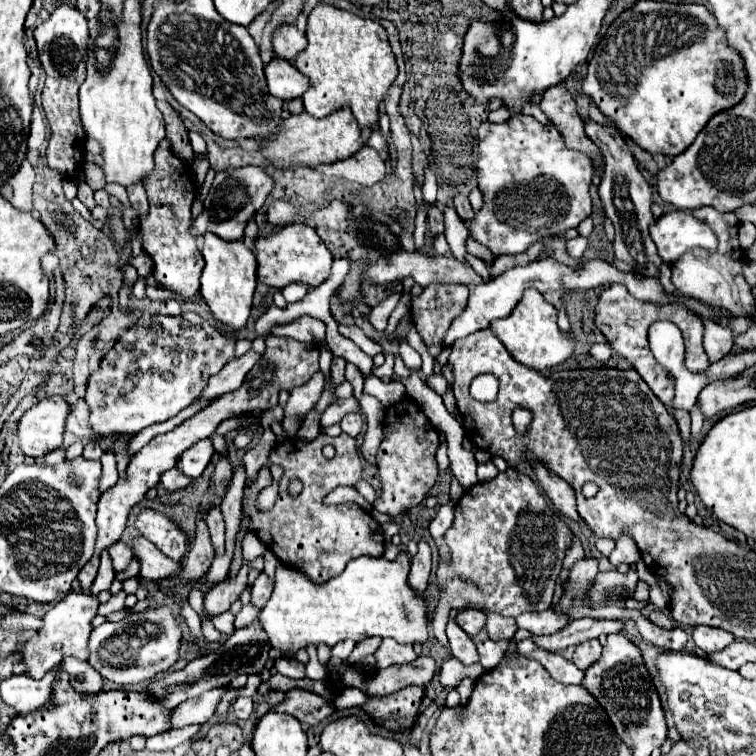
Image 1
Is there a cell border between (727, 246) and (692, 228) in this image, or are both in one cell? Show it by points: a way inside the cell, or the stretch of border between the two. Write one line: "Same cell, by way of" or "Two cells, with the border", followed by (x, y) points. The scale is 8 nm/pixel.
Two cells, with the border (692, 250), (702, 248), (702, 250), (714, 253), (718, 249), (718, 237), (708, 226), (708, 223), (698, 220), (691, 212)

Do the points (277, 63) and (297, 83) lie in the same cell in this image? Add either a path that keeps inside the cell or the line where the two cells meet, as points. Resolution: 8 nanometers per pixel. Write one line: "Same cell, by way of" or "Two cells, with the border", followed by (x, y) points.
Same cell, by way of (290, 73)

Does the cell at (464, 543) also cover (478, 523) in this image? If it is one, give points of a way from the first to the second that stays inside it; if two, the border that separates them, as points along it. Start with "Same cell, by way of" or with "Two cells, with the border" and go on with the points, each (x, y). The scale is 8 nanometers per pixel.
Same cell, by way of (473, 534)

